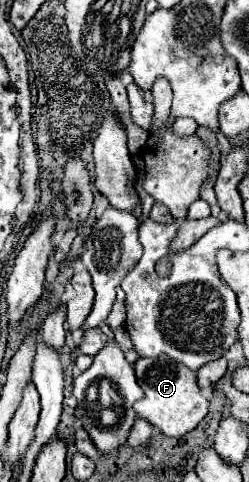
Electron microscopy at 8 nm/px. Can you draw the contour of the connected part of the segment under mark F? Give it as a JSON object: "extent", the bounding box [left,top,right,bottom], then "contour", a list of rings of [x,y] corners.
{"extent":[134,354,208,436],"contour":[[[160,354],[158,358],[138,358],[134,362],[136,378],[146,398],[134,404],[134,410],[140,418],[146,418],[166,436],[184,436],[194,430],[198,422],[208,414],[208,400],[202,396],[196,384],[196,372],[186,368],[180,362]]]}

